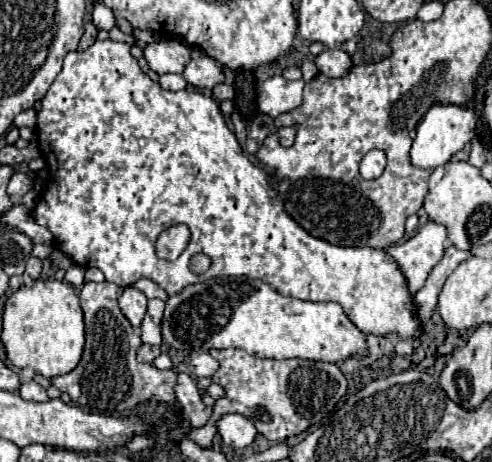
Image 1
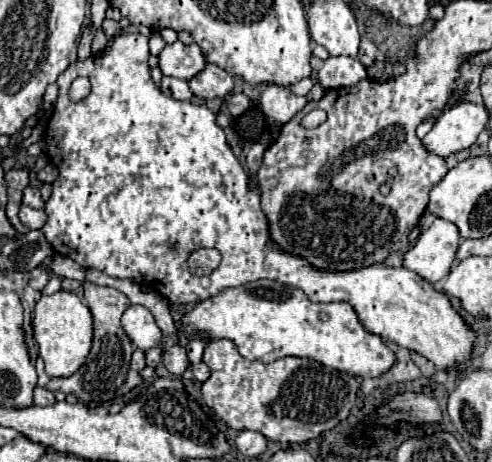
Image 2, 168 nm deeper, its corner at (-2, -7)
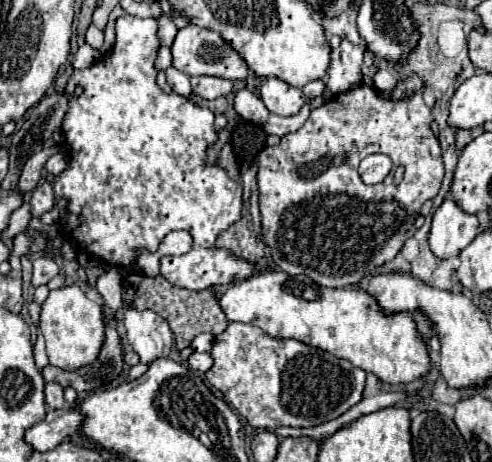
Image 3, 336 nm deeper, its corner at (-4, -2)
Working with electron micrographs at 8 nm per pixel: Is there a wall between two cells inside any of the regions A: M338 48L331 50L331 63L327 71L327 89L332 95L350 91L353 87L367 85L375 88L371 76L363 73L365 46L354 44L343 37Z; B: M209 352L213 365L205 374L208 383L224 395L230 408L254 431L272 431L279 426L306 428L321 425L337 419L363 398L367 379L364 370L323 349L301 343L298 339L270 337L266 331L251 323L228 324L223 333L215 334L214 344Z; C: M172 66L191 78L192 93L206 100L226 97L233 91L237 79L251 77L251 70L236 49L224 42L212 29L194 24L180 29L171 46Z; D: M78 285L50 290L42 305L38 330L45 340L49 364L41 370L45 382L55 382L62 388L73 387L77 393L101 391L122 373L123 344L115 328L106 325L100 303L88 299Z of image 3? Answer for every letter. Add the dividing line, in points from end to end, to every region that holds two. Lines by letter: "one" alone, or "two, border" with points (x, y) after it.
A: one
B: one
C: two, border (191, 78), (194, 75), (205, 74), (228, 78), (234, 83)
D: two, border (106, 325), (104, 327), (104, 340), (99, 353), (91, 362), (73, 370), (49, 364)

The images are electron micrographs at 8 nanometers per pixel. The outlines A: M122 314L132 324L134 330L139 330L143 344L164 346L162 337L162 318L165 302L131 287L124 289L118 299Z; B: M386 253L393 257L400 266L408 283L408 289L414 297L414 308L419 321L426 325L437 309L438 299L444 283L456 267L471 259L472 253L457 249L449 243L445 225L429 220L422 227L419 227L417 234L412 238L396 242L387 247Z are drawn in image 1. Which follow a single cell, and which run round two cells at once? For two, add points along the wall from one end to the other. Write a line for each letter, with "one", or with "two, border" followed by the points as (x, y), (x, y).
A: two, border (149, 297), (145, 314), (139, 330)
B: two, border (448, 242), (444, 249), (443, 257), (431, 269), (424, 284), (414, 295)

